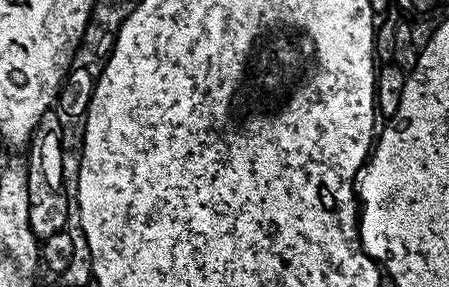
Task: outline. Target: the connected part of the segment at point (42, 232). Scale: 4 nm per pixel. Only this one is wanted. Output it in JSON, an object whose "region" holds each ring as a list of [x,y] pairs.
{"region":[[[55,110],[42,114],[38,126],[32,131],[28,150],[26,163],[30,194],[30,230],[35,234],[37,241],[42,241],[50,238],[50,234],[65,231],[68,226],[66,186],[62,182],[62,126],[58,123]]]}

